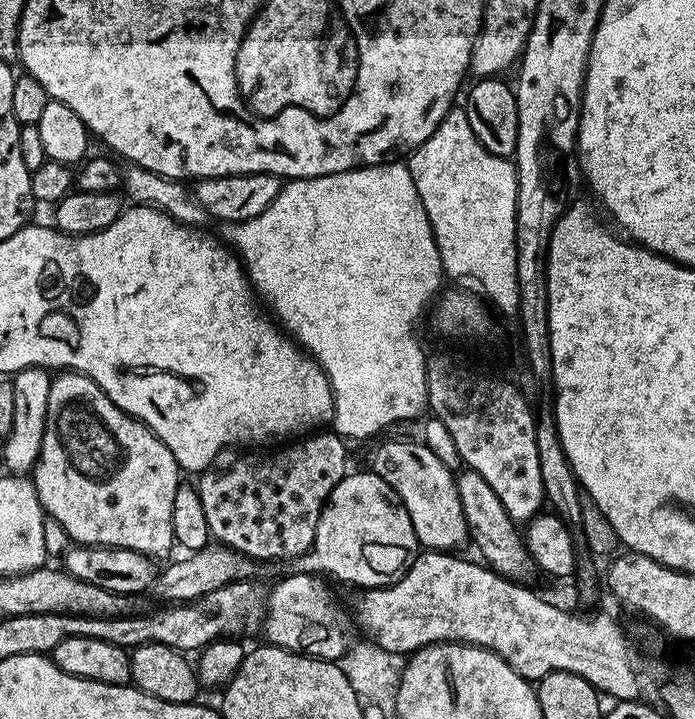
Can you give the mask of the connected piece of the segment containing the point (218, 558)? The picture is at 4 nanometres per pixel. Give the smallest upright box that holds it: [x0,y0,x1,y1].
[151,542,292,603]

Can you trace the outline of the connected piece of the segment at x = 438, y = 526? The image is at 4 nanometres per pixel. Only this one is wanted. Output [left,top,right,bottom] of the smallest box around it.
[370,440,469,550]

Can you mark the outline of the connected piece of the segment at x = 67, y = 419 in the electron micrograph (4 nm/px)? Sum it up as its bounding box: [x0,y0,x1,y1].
[30,371,182,558]

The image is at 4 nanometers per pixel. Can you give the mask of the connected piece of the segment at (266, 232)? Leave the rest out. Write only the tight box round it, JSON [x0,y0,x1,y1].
[222,163,446,441]

